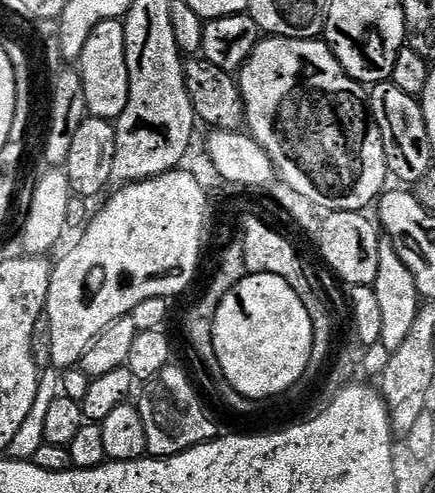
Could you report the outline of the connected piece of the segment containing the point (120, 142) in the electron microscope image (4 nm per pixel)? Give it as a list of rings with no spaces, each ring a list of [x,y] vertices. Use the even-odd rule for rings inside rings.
[[[147,17],[139,19],[126,20],[123,32],[125,33],[125,57],[127,58],[127,72],[129,73],[129,81],[127,82],[127,104],[125,109],[119,114],[119,118],[114,120],[113,123],[113,150],[111,153],[111,179],[114,182],[119,182],[119,185],[130,185],[132,183],[141,183],[145,179],[152,179],[158,175],[164,175],[167,171],[176,170],[180,166],[179,163],[183,158],[186,160],[187,155],[187,145],[191,137],[191,130],[194,129],[195,123],[197,124],[197,116],[195,113],[195,107],[191,104],[191,98],[188,88],[185,83],[179,81],[178,79],[155,79],[155,71],[147,71],[147,63],[143,63],[145,45],[148,44],[150,37],[150,21]]]

